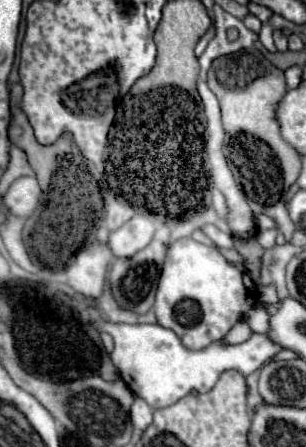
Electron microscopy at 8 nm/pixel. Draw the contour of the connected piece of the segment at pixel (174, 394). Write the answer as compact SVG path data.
M90 300L88 306L80 310L82 318L88 322L94 322L96 328L102 332L108 332L114 338L114 352L110 354L114 366L118 368L122 380L126 386L140 398L144 398L152 410L172 406L192 390L204 394L208 392L218 376L226 370L236 370L244 378L262 368L266 362L270 362L282 346L266 338L264 334L252 334L246 342L236 346L226 346L222 342L214 342L206 346L204 350L186 350L182 342L178 342L178 336L172 330L166 330L158 324L114 324L104 322L100 318L100 312L96 308L96 302Z

